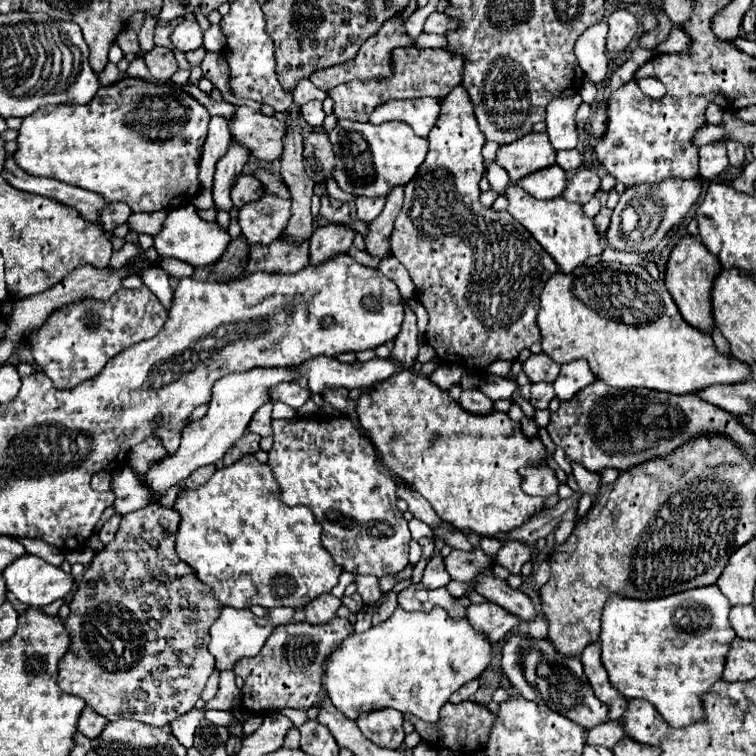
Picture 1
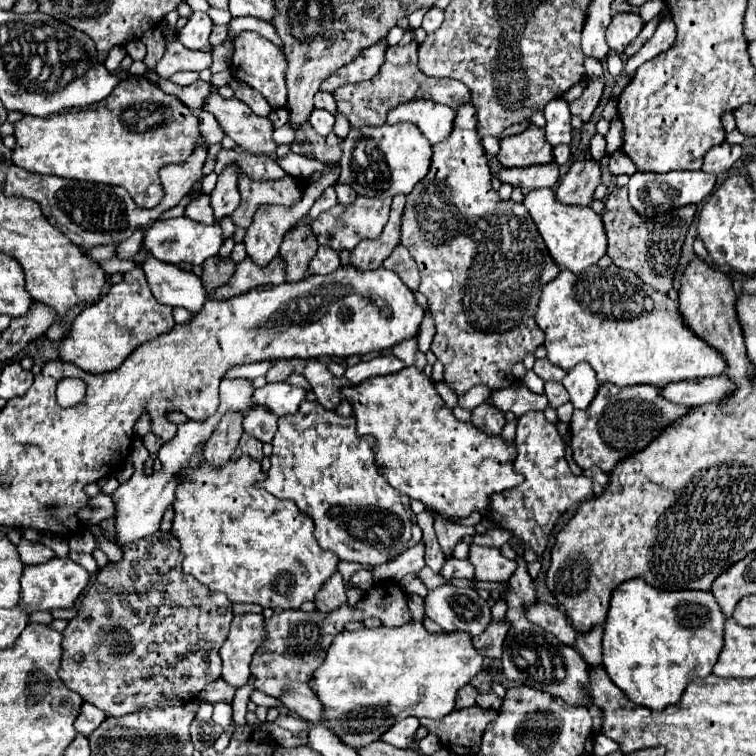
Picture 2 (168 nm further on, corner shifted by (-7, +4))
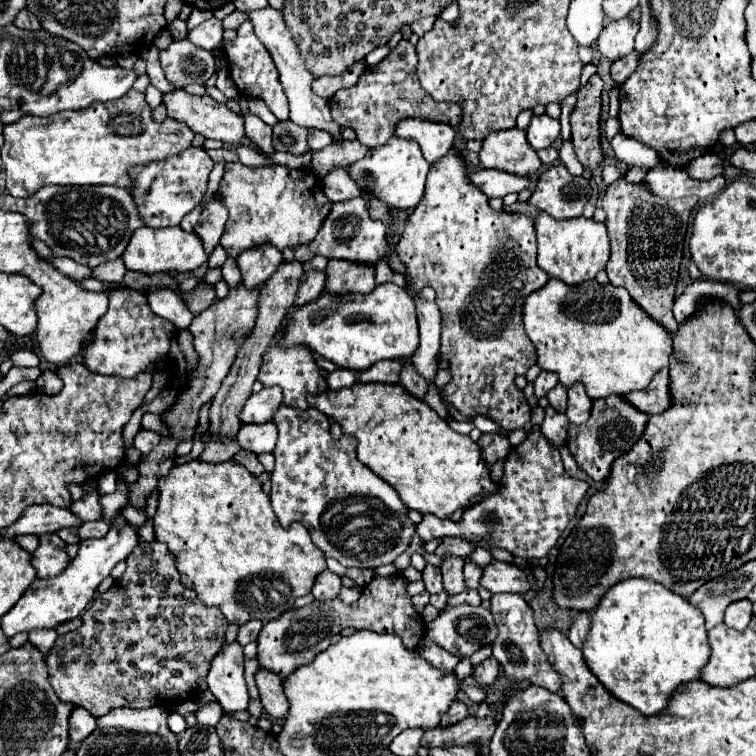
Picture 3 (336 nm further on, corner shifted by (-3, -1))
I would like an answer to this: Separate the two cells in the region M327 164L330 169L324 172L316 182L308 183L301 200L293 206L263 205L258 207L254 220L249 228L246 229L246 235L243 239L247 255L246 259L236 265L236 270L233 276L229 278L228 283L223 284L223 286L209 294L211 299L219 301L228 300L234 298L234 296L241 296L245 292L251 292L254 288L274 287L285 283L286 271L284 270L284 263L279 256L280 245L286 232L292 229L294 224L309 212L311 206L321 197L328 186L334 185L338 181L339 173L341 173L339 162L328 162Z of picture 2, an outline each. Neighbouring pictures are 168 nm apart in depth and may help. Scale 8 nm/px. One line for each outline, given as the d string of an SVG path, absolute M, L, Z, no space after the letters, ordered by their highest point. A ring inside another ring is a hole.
M328 162L328 171L324 172L319 180L314 183L308 183L304 189L303 196L299 202L291 207L281 205L263 205L258 207L256 215L252 224L246 229L246 235L244 236L244 247L247 258L250 258L258 266L264 267L270 264L270 261L276 256L279 256L280 245L283 242L284 235L286 232L294 227L304 215L309 212L311 206L314 205L322 195L322 193L338 181L339 173L341 173L341 167L339 162L331 163Z
M276 256L270 264L264 267L254 264L250 258L242 260L236 265L236 270L229 282L209 294L213 300L228 300L234 296L241 296L251 292L254 288L274 287L285 283L286 271L280 256Z

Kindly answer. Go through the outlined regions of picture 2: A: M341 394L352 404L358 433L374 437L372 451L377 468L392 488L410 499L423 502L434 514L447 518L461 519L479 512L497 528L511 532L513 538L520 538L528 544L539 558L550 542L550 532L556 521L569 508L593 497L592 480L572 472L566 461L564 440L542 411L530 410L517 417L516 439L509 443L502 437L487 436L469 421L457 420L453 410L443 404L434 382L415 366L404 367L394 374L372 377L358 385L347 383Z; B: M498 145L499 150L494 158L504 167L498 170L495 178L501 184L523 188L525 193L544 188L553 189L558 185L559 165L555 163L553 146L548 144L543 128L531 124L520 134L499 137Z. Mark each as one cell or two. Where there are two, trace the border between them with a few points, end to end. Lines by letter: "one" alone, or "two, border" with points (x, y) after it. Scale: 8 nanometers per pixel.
A: two, border (515, 442), (512, 466), (521, 479), (513, 487), (495, 493), (484, 515)
B: two, border (554, 162), (550, 161), (526, 167), (504, 167)

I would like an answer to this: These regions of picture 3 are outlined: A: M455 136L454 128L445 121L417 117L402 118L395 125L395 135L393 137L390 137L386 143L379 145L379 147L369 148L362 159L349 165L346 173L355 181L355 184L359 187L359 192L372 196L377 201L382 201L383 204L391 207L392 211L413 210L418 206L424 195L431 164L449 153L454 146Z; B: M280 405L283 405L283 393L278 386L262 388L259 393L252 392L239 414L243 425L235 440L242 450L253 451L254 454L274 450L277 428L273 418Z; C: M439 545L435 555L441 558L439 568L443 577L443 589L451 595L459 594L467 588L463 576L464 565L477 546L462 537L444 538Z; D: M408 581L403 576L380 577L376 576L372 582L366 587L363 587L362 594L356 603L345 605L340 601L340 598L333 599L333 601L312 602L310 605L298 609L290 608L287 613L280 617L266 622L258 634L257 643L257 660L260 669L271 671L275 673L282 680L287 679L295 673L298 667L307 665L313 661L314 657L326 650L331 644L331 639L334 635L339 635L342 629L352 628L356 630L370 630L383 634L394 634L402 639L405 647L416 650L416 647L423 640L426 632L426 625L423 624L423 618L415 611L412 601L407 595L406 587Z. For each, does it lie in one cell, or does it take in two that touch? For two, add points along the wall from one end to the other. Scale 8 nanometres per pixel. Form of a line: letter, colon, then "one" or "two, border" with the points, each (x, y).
A: two, border (395, 135), (413, 138), (418, 143), (423, 157), (430, 164)
B: two, border (272, 421), (268, 420), (260, 423), (247, 422), (243, 424)
C: two, border (440, 557), (445, 552), (450, 552), (466, 558)
D: one

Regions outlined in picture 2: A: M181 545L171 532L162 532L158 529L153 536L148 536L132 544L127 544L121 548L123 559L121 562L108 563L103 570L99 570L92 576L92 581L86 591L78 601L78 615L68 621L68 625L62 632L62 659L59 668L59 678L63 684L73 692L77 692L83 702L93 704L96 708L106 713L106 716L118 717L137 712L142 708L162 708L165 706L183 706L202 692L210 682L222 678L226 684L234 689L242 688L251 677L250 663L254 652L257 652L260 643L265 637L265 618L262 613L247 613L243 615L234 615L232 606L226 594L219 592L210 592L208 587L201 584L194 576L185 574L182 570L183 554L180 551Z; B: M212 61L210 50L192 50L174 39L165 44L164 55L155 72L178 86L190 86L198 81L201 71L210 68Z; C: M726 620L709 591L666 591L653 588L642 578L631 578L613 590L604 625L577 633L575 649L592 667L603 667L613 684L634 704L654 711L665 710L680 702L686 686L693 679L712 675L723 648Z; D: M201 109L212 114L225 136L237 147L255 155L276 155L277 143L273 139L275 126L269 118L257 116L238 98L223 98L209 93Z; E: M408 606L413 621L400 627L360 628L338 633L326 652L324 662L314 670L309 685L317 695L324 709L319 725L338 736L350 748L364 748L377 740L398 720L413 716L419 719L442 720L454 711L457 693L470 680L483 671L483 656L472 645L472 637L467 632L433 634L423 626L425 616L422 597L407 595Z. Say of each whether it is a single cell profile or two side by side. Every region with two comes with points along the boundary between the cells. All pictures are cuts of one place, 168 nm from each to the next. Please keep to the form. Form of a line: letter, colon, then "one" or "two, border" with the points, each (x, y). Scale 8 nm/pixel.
A: two, border (235, 615), (231, 619), (227, 635), (217, 652), (221, 663), (221, 677)
B: two, border (198, 73), (192, 70), (182, 70), (168, 78)
C: two, border (603, 625), (601, 645), (601, 665)
D: one
E: one

